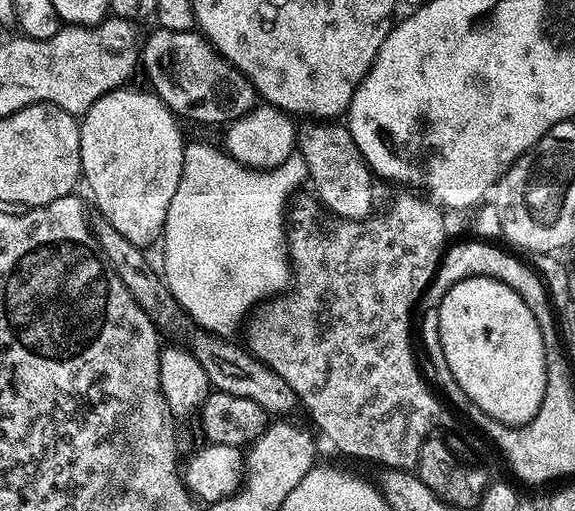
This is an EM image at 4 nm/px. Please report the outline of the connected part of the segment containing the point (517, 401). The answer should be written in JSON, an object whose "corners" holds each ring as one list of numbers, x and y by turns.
{"corners":[[467,278,446,292,434,318,446,364,474,405,508,426,531,422,544,399,546,364,538,320,522,296,496,279]]}

